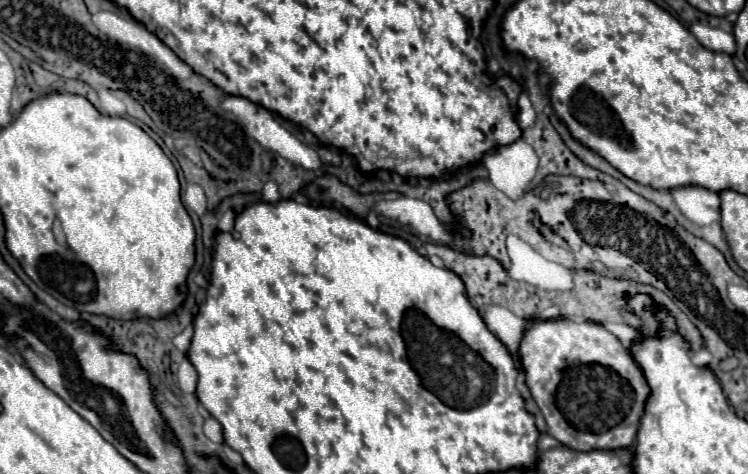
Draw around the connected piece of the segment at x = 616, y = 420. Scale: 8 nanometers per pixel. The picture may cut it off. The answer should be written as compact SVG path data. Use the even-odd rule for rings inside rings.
M538 319L520 343L520 361L552 437L576 451L622 449L634 443L650 389L632 353L602 325Z

